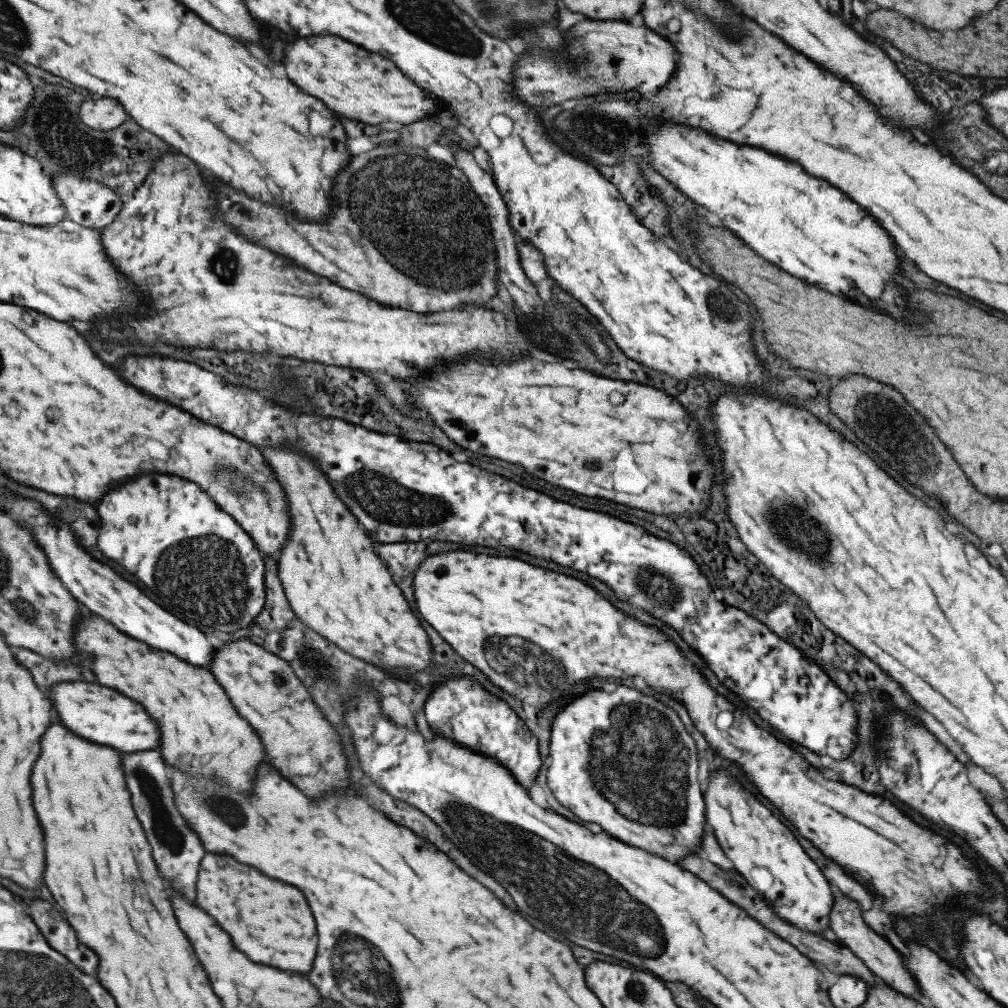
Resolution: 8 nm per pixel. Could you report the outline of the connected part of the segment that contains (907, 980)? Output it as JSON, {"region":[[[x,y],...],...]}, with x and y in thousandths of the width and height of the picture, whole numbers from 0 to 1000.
{"region":[[[837,888],[833,893],[827,893],[821,907],[821,920],[831,931],[831,937],[841,940],[879,978],[898,986],[898,988],[906,988],[910,984],[913,986],[911,976],[907,973],[904,965],[900,964],[897,950],[894,950],[891,943],[883,938],[877,930],[870,928],[860,920],[854,911],[852,898],[848,894]]]}

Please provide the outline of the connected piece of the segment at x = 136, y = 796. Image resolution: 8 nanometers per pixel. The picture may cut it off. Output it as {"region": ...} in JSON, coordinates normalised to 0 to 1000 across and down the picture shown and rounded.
{"region":[[[142,744],[142,746],[122,748],[121,752],[120,763],[124,768],[124,780],[130,788],[132,805],[140,815],[144,830],[150,839],[152,853],[156,855],[160,869],[164,871],[174,869],[174,871],[168,871],[168,875],[182,887],[182,891],[193,893],[193,867],[203,843],[195,827],[188,823],[188,819],[172,800],[173,792],[168,782],[168,769],[164,766],[158,746]]]}

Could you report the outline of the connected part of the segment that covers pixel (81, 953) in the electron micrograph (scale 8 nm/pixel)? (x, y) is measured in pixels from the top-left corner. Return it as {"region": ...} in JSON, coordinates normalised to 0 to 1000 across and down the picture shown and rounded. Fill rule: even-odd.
{"region":[[[33,895],[29,899],[29,909],[33,917],[39,919],[40,926],[45,930],[48,938],[61,948],[64,948],[72,958],[76,958],[84,966],[92,966],[96,960],[96,948],[86,940],[80,938],[74,931],[70,919],[61,911],[61,905],[51,901],[47,895]]]}

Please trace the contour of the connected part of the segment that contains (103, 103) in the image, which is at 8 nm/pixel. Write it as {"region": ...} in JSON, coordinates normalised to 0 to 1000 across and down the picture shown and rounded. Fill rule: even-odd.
{"region":[[[84,95],[77,107],[80,121],[92,129],[112,129],[124,119],[122,105],[113,97]]]}

